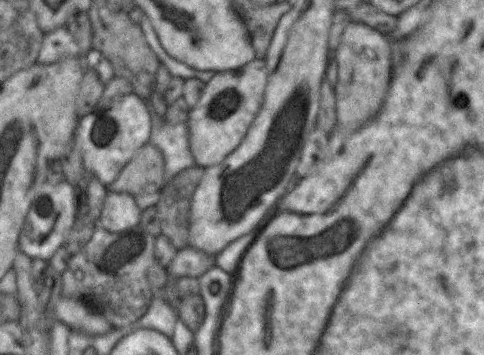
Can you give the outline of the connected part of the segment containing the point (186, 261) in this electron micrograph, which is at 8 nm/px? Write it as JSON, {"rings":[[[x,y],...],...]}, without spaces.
{"rings":[[[192,247],[180,249],[166,268],[170,277],[189,276],[199,278],[215,266],[214,257]]]}

